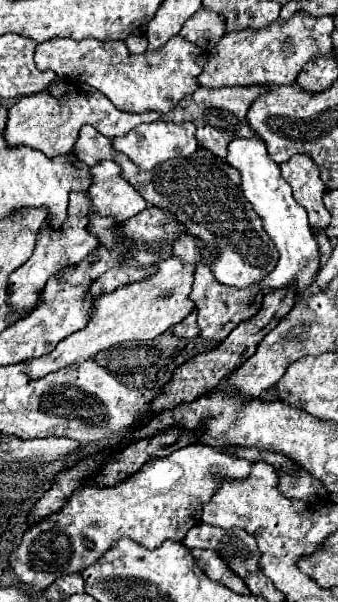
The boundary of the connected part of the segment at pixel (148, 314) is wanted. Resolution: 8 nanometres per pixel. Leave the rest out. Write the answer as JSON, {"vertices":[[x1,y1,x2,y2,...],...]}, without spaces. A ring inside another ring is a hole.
{"vertices":[[169,258,159,264,153,276,147,276,141,282,121,286,109,294,101,294,95,302,95,314,91,316,89,324,83,330,77,330,71,336,63,338,53,352,25,362,29,376,41,378,69,364,85,362,93,358,97,352,107,350,109,346,129,340,151,340,163,334,167,328,179,324,187,314,195,310,195,304,189,298,193,286,193,274,195,274,195,264,181,264,181,260,177,258],[165,292,169,292,169,296,165,296]]}

